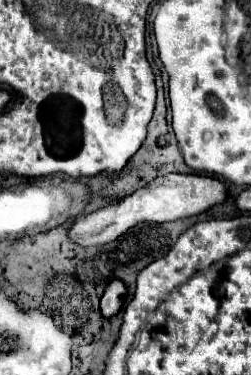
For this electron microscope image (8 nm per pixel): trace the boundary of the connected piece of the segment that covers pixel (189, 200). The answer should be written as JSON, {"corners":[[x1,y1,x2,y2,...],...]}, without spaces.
{"corners":[[171,173,153,179,151,183,137,189,133,195,121,199,119,203,101,207,89,215,77,215,71,227,67,229,67,237,79,247,105,245,109,241,115,241,119,235,135,227,137,223,165,223,165,221,177,221,183,217,199,215,211,205,221,203,223,199,225,199,225,185,221,181,201,175]]}

